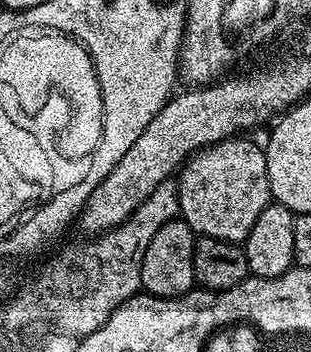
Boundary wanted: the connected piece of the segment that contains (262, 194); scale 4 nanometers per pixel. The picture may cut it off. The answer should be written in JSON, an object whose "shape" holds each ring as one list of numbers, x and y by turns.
{"shape":[[248,137,223,139,197,151,178,172,179,218,197,236,243,244,250,229,254,229,254,221,258,221,258,213,272,199,264,147,244,138]]}

